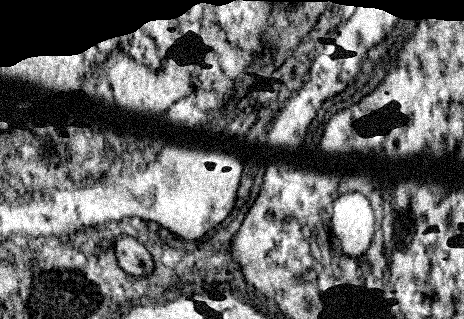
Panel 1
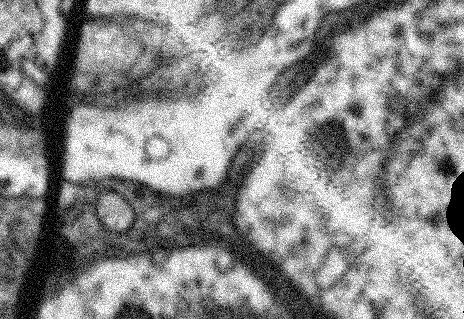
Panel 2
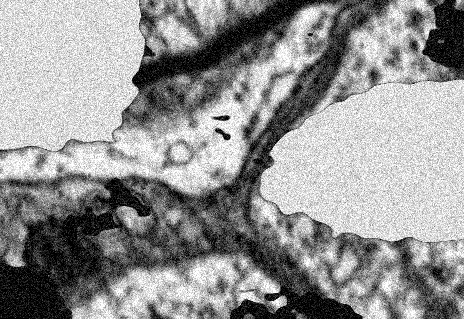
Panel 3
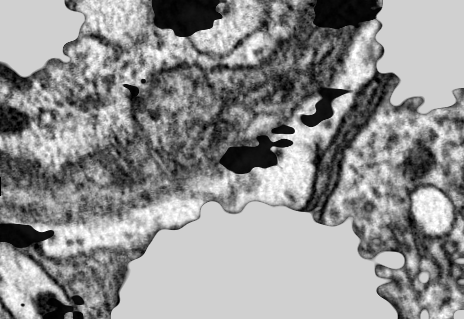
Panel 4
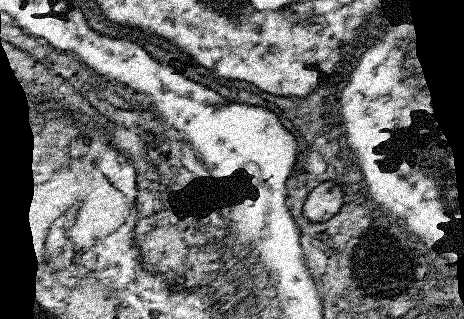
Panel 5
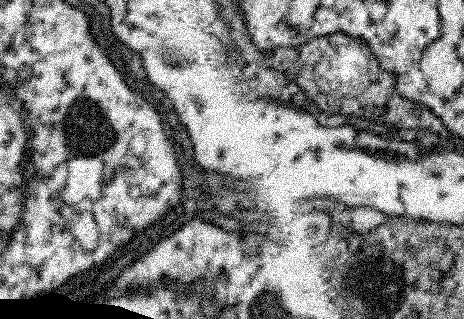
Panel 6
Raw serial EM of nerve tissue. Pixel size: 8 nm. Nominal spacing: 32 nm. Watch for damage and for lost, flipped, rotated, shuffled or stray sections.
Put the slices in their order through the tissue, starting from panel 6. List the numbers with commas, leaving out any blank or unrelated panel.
6, 2, 3, 5, 4, 1

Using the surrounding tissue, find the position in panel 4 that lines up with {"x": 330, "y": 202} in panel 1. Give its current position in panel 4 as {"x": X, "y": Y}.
{"x": 407, "y": 194}

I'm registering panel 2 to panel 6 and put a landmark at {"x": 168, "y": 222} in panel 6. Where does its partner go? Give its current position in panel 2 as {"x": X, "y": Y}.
{"x": 246, "y": 246}

